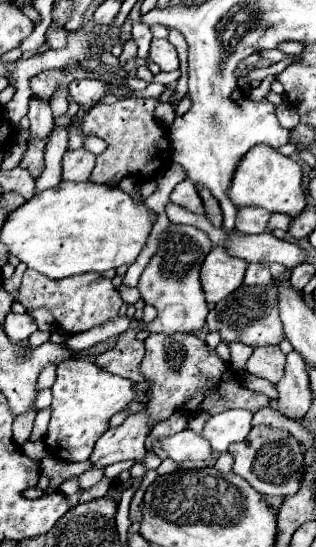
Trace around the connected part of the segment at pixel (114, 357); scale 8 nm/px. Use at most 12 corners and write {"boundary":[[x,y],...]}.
{"boundary":[[142,320],[116,338],[94,362],[132,382],[144,382]]}

